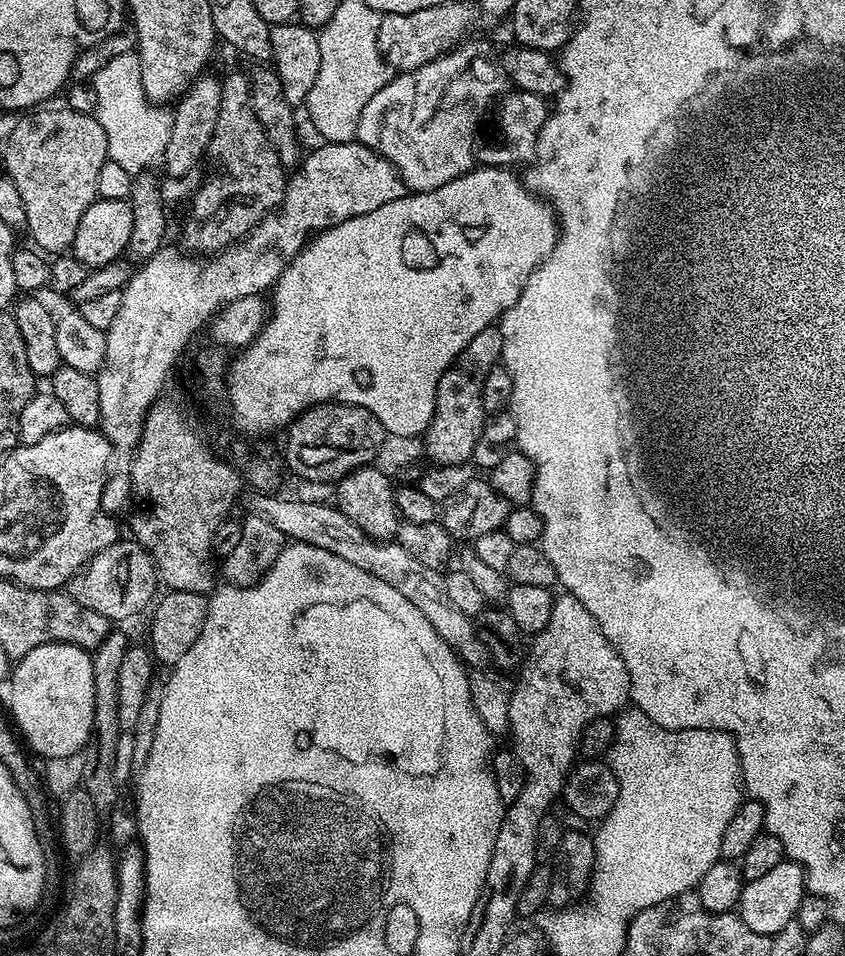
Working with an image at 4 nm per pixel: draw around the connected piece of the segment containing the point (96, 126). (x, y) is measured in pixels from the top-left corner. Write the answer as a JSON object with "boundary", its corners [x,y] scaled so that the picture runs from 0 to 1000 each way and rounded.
{"boundary":[[[52,111],[46,115],[38,115],[32,118],[14,134],[14,139],[9,142],[9,152],[5,155],[5,176],[8,187],[17,190],[17,195],[21,195],[21,203],[26,203],[26,211],[31,214],[31,232],[33,237],[31,240],[32,246],[38,246],[38,251],[44,260],[49,265],[58,266],[76,266],[82,263],[88,253],[88,245],[92,241],[92,232],[97,228],[97,224],[102,224],[102,220],[116,207],[114,204],[114,196],[116,195],[116,178],[121,178],[121,174],[128,168],[128,141],[123,135],[123,130],[120,127],[114,127],[112,120],[104,120],[102,118],[89,117],[88,114],[72,111],[72,113],[57,113],[62,111]]]}

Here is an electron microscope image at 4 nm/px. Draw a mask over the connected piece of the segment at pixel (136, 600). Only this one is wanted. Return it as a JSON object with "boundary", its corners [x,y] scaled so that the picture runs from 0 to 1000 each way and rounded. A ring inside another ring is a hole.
{"boundary":[[[160,563],[138,564],[104,587],[78,612],[78,618],[88,630],[103,634],[128,649],[141,651],[161,644],[170,635],[186,627],[187,599],[185,590],[174,575]],[[176,631],[176,632],[175,632]],[[175,632],[175,633],[174,633]]]}

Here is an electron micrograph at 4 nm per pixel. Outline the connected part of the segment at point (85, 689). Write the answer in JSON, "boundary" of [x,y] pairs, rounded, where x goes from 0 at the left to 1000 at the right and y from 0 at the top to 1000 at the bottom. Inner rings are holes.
{"boundary":[[[86,674],[45,676],[18,691],[7,719],[9,719],[9,736],[14,740],[13,752],[27,777],[39,788],[43,786],[45,790],[57,795],[98,788],[104,779],[107,764],[111,759],[111,697],[108,685],[101,679]]]}

